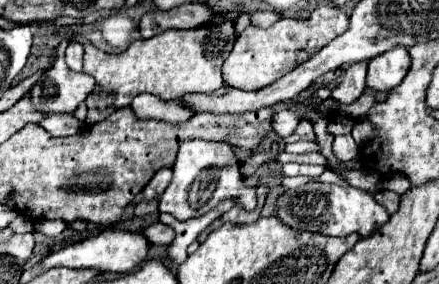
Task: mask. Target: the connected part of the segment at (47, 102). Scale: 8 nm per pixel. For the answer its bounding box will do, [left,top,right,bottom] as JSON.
[29,39,95,117]

